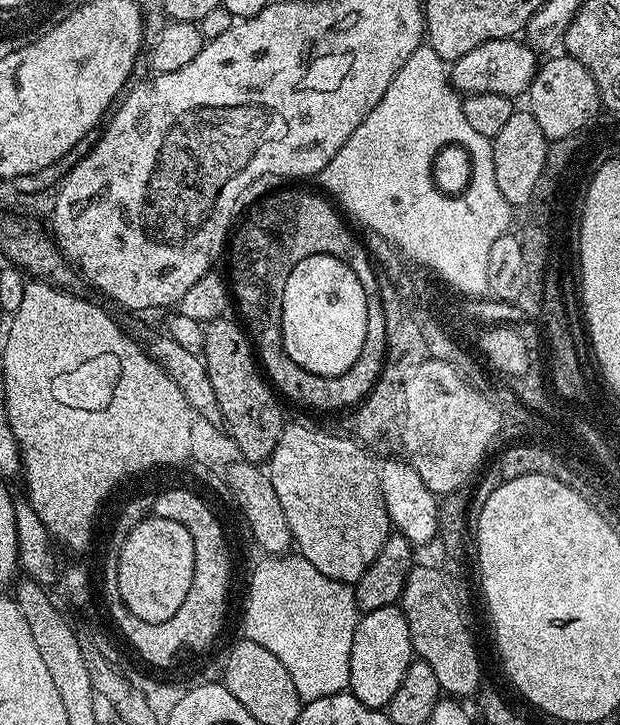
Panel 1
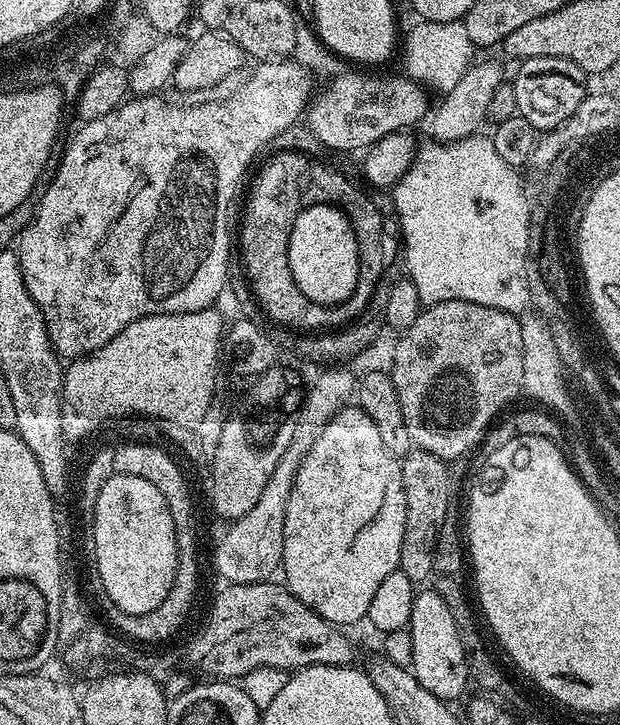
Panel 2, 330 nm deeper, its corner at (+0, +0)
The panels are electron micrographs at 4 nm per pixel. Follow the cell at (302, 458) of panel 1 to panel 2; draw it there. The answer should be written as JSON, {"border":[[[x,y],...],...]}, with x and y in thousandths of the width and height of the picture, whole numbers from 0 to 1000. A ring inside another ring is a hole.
{"border":[[[563,560],[552,564],[523,589],[519,599],[513,599],[506,615],[500,615],[500,621],[481,648],[477,663],[468,676],[468,692],[461,698],[461,726],[455,742],[455,794],[460,794],[456,799],[461,801],[461,810],[473,821],[534,861],[560,863],[558,861],[574,861],[579,855],[585,857],[597,841],[597,830],[610,814],[610,807],[623,799],[623,792],[644,785],[648,737],[655,731],[655,676],[648,670],[645,643],[647,636],[642,630],[629,626],[629,621],[623,621],[623,614],[618,612],[616,603],[610,599],[610,588],[603,588],[603,582],[582,563]]]}

